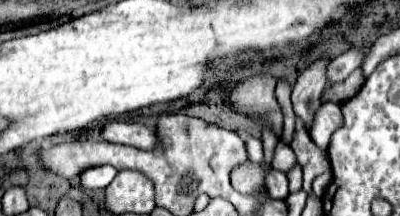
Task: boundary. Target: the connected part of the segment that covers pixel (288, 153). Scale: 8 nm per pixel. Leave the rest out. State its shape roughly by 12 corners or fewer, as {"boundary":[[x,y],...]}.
{"boundary":[[277,144],[273,168],[287,172],[297,162],[293,150]]}

